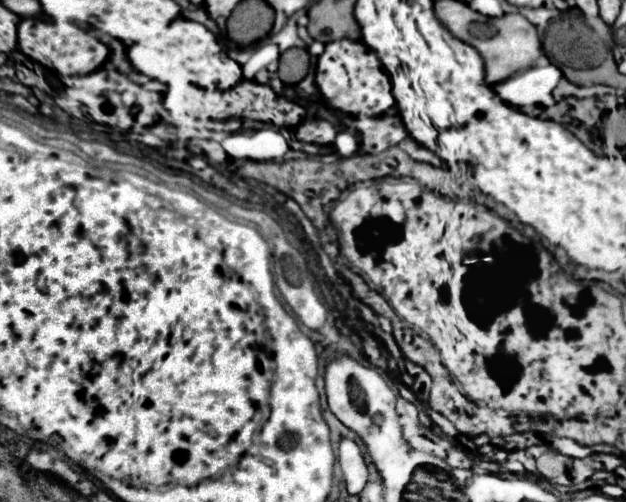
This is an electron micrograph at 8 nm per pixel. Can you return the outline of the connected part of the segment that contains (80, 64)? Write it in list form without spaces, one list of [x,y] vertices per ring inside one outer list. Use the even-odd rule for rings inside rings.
[[[34,17],[22,19],[18,27],[18,45],[22,53],[38,61],[40,65],[54,70],[59,76],[83,76],[96,71],[110,55],[110,49],[98,41],[92,33],[80,29],[76,23],[66,23],[66,27],[58,27],[56,23],[38,21]]]

